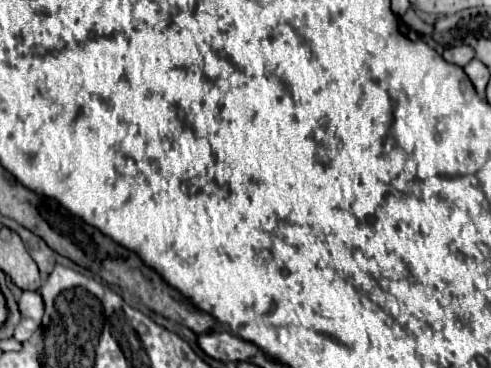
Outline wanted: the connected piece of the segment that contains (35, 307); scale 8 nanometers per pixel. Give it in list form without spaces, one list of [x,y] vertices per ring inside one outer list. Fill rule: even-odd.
[[[23,292],[23,296],[19,298],[19,308],[23,316],[31,320],[41,320],[43,318],[43,296],[39,292]]]

